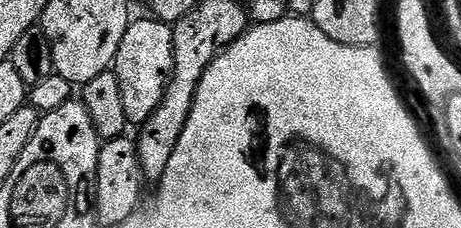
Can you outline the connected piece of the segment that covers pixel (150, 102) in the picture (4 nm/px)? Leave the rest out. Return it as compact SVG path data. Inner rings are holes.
M156 17L148 18L134 18L130 22L111 68L117 75L123 110L130 125L146 123L155 109L159 109L169 79L173 76L173 28Z

